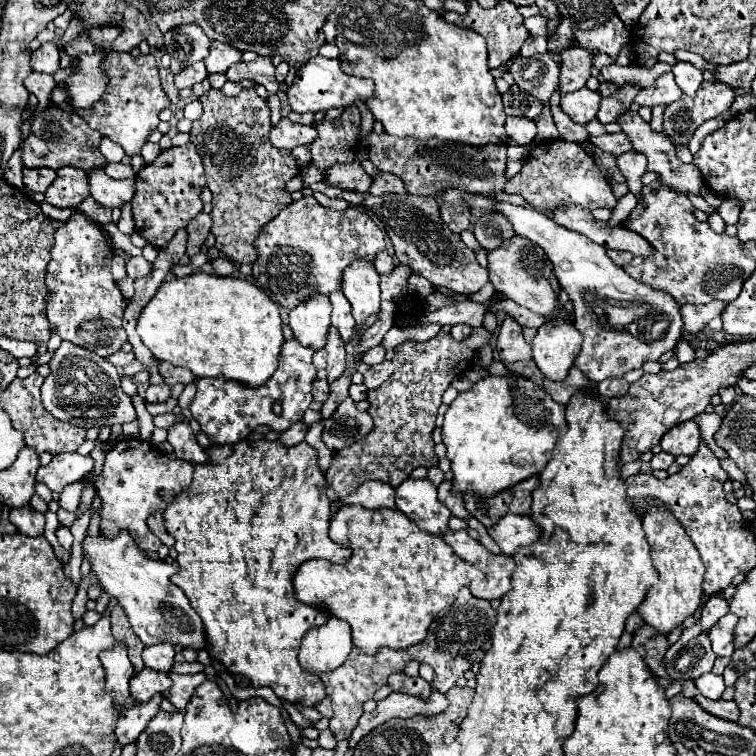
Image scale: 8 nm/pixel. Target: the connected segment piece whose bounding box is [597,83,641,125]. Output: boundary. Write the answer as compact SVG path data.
M625 83L619 87L619 91L615 91L615 95L607 97L601 101L601 109L597 113L597 119L607 125L607 123L615 123L633 103L633 97L641 91L639 85L635 83Z

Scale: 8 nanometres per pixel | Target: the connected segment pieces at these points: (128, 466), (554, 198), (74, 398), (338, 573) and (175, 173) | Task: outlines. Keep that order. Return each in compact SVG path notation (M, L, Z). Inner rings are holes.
M121 439L121 441L117 441L105 457L103 473L95 479L95 491L99 493L99 497L103 501L101 503L101 533L117 535L121 529L129 529L131 537L135 539L135 543L143 551L157 551L161 547L161 541L149 531L145 521L147 521L149 515L153 515L155 511L167 509L175 501L179 491L183 491L191 483L193 469L195 469L193 463L181 461L181 459L169 459L167 455L163 455L157 447L153 447L147 441L139 441L139 439Z
M563 139L537 145L531 151L529 159L525 161L523 169L513 179L507 181L505 193L519 193L521 197L527 199L531 207L545 213L551 213L555 209L563 209L569 205L579 205L587 211L593 211L599 207L613 209L617 203L615 195L611 193L611 185L603 177L593 155L583 145L567 143Z
M63 341L61 347L53 353L53 359L49 361L51 373L45 377L45 383L41 387L41 399L43 407L55 415L61 421L69 421L75 425L89 427L103 427L103 425L115 425L115 423L127 423L135 421L137 413L133 409L131 397L121 391L121 377L117 369L103 357L75 345L69 341Z
M343 505L332 516L329 537L333 543L353 549L347 564L335 564L325 559L313 559L299 566L293 587L299 601L325 605L333 617L339 617L351 625L351 639L357 649L367 655L375 655L379 647L389 649L407 649L415 643L421 643L427 635L431 621L439 611L451 607L457 599L461 587L469 585L473 579L481 579L481 571L463 561L439 535L431 535L419 529L411 519L407 519L399 509L363 509L359 505Z
M193 143L161 151L153 163L145 165L137 173L135 199L131 199L135 231L147 243L159 249L165 247L173 239L173 235L179 229L187 227L187 223L203 209L203 203L199 199L203 187L205 187L203 161Z

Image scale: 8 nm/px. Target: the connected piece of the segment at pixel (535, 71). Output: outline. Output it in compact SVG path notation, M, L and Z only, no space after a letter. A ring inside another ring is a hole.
M551 51L537 53L533 57L517 57L509 67L515 83L541 103L549 103L549 97L557 89L559 71L561 65L553 59Z

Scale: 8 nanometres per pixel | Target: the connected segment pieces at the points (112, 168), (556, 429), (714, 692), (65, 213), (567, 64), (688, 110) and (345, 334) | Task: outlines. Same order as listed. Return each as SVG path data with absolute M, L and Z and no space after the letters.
M107 163L107 167L103 169L109 177L113 179L125 179L125 177L133 177L133 169L129 163Z
M489 375L477 381L473 389L459 393L457 399L449 405L441 431L443 445L447 447L447 459L451 461L453 471L453 493L473 493L479 497L491 497L531 475L539 475L545 469L551 451L555 451L555 445L565 431L565 409L555 403L551 395L547 395L547 391L543 391L533 381L497 375Z
M705 673L701 677L695 679L695 685L699 689L701 695L705 695L707 699L721 699L723 691L725 691L725 683L721 675L715 673Z
M45 201L40 204L40 207L42 212L47 217L60 220L63 222L66 222L71 217L72 214L80 212L77 208L64 208L64 209L56 208L52 205L49 205Z
M573 45L571 49L561 53L561 63L563 63L563 71L561 71L561 85L559 85L559 93L561 97L567 93L573 93L577 89L581 89L587 79L589 79L589 69L591 69L591 51L583 49L579 45Z
M703 81L697 95L679 99L665 109L663 129L669 135L671 143L687 145L693 131L707 119L715 119L731 109L735 91L721 81Z
M337 291L335 295L329 295L329 299L331 299L331 305L333 305L331 321L339 329L343 343L349 343L353 333L355 333L355 321L353 321L353 315L351 315L351 305L341 291Z

